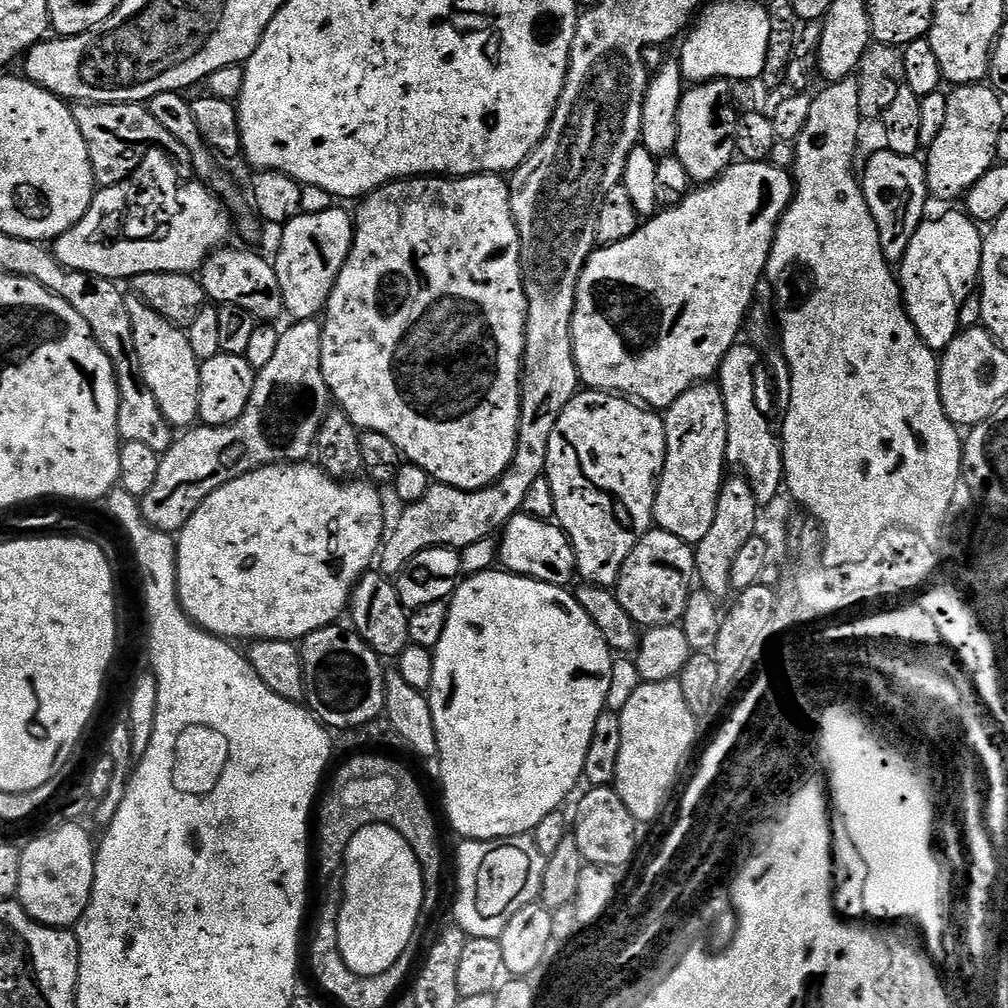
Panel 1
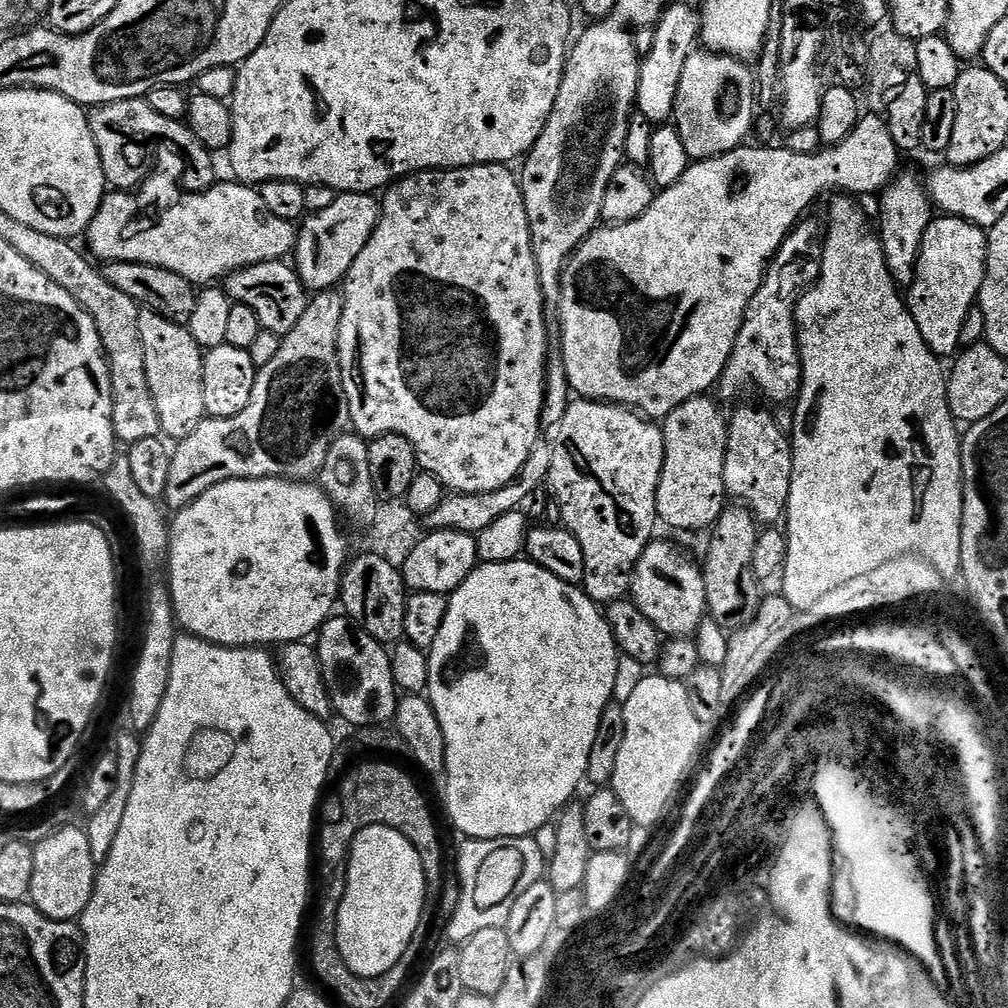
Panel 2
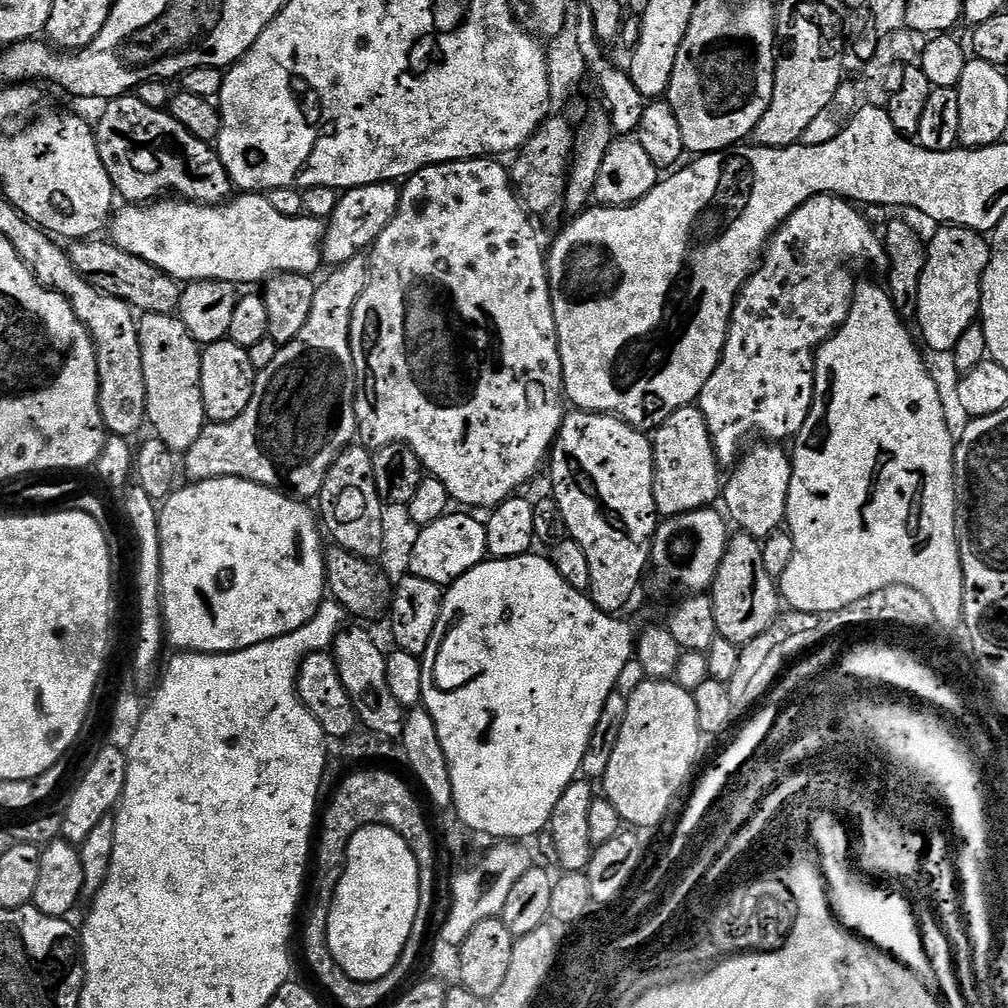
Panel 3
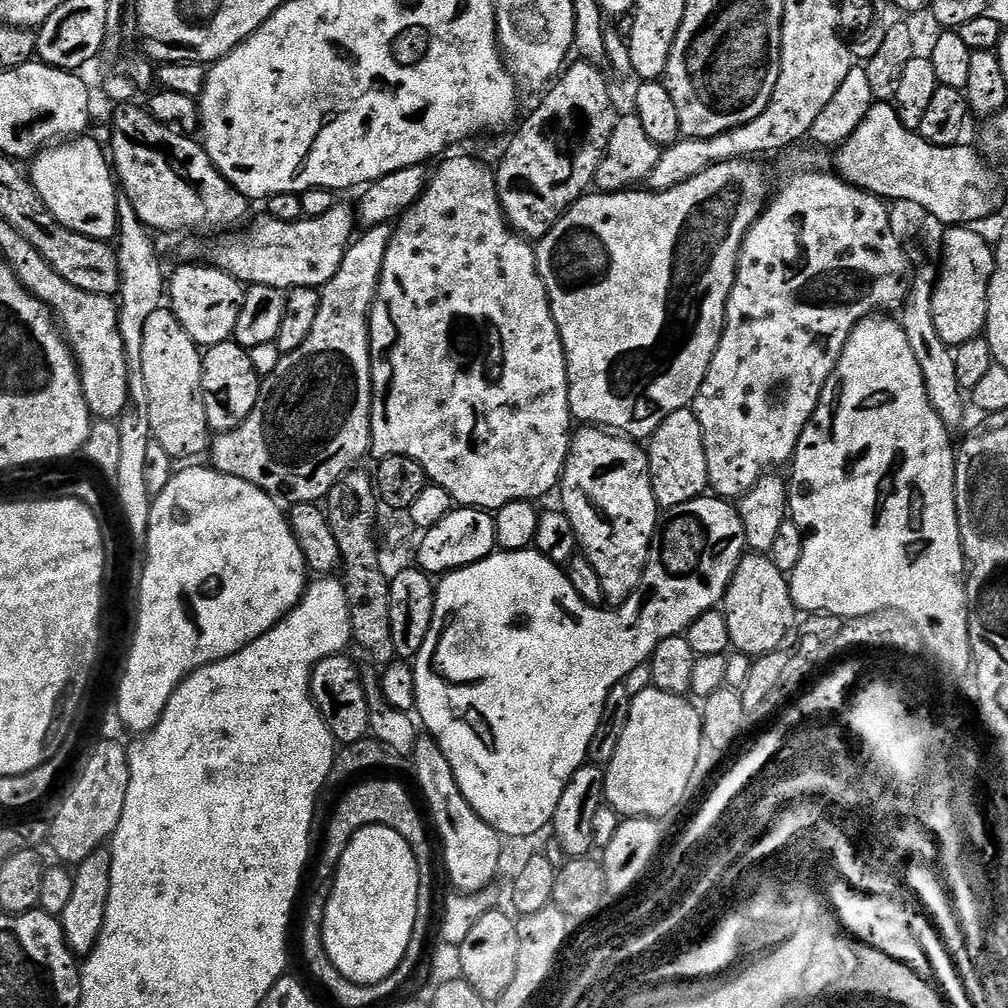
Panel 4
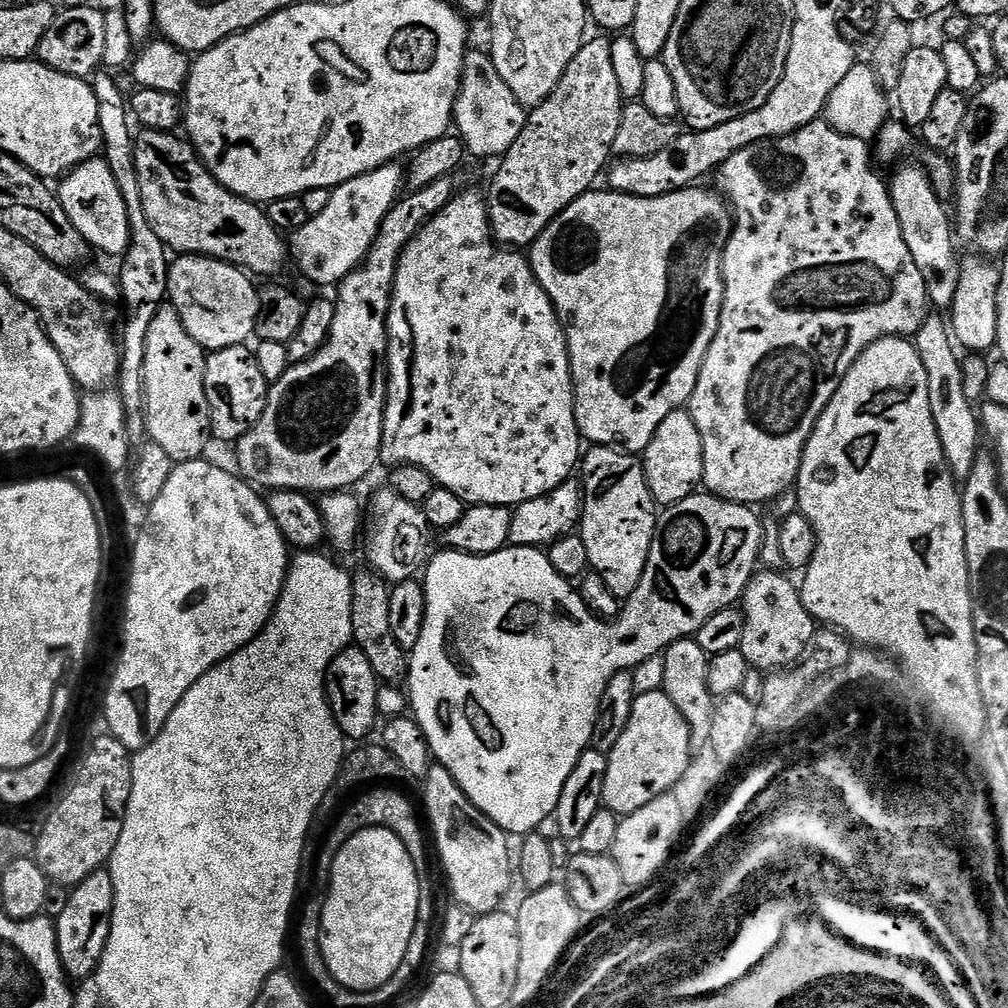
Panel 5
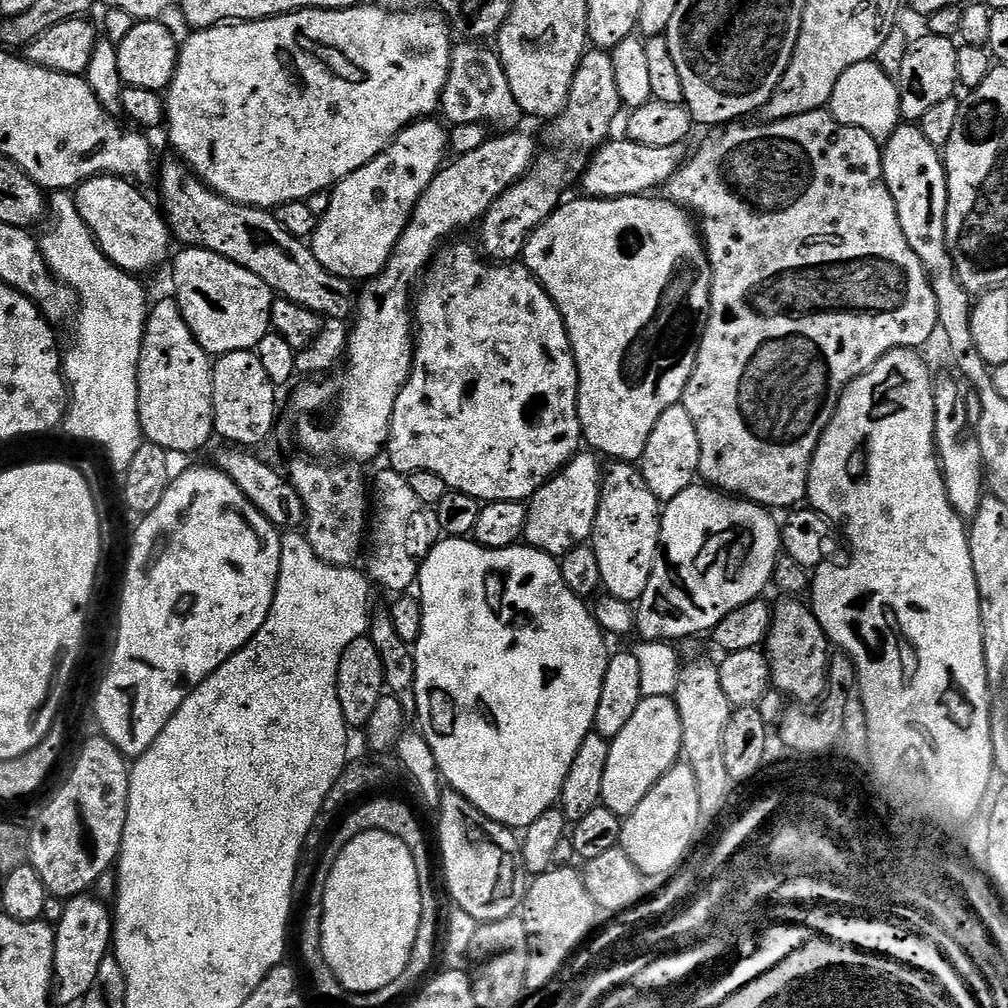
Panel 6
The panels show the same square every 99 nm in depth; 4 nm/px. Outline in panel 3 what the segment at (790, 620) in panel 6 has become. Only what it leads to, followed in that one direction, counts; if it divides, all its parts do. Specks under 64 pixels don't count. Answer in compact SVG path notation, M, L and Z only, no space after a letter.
M737 531L729 539L726 554L722 554L722 562L712 580L710 595L717 637L737 646L750 642L778 620L782 612L782 597L777 581L766 574L766 566L762 563L761 541L742 531Z

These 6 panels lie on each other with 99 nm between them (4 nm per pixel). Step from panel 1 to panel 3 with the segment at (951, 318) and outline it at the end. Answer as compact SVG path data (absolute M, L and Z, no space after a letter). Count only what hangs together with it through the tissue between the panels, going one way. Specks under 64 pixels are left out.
M940 226L935 229L932 240L927 241L928 257L926 266L922 270L922 286L918 286L918 310L914 317L915 323L920 323L920 332L924 340L936 352L951 353L955 344L966 333L972 324L977 323L980 315L980 287L984 271L988 265L990 244L979 232L971 228L957 228L955 226Z

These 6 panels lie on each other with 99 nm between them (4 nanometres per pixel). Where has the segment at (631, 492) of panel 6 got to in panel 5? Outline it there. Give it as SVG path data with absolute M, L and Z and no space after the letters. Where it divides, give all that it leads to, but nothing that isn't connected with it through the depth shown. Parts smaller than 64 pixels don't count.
M592 446L583 453L582 472L583 468L584 509L581 507L578 512L578 534L582 542L586 542L588 567L600 575L602 582L606 582L610 594L614 594L617 600L624 602L641 591L650 546L656 533L658 505L650 494L650 486L646 482L644 466L639 455L615 446Z

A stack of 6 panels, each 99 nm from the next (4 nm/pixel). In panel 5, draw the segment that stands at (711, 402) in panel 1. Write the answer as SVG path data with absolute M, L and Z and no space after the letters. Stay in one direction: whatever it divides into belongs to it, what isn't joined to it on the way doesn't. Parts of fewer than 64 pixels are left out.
M687 410L668 415L654 430L650 446L642 453L642 463L652 499L661 509L697 495L704 482L702 434L698 434L698 426L694 426L694 418Z

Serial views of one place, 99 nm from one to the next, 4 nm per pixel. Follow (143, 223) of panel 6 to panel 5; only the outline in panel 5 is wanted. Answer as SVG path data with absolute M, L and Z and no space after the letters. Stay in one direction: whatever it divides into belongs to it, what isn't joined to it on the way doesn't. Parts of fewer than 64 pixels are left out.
M102 158L90 159L73 168L59 184L58 195L66 210L66 218L74 222L74 230L78 230L78 234L82 234L95 251L97 248L108 256L123 257L132 241L130 218L126 202L122 202L122 190L118 190L118 182L114 174L110 174L108 163Z

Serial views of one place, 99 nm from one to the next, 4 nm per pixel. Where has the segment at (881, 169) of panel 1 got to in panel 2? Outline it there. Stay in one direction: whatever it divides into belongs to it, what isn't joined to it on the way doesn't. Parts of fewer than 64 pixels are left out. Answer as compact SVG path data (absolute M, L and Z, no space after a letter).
M903 174L897 175L892 183L883 192L879 193L878 200L880 200L880 228L878 224L878 235L880 245L884 251L884 261L894 278L894 282L901 289L907 290L912 287L916 277L916 263L920 257L922 238L934 219L934 205L928 195L925 181L923 179L919 180L916 176L903 176Z

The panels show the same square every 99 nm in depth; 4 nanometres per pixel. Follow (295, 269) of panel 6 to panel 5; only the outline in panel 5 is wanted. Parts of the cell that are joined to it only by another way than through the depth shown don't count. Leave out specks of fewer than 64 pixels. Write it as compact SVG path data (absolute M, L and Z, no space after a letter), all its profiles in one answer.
M140 130L134 136L134 166L138 170L138 186L142 190L142 210L146 210L146 222L162 238L173 253L189 256L210 256L213 260L225 260L247 270L253 277L276 278L290 260L290 248L285 237L273 226L267 211L261 205L242 198L212 176L187 139L171 132Z

